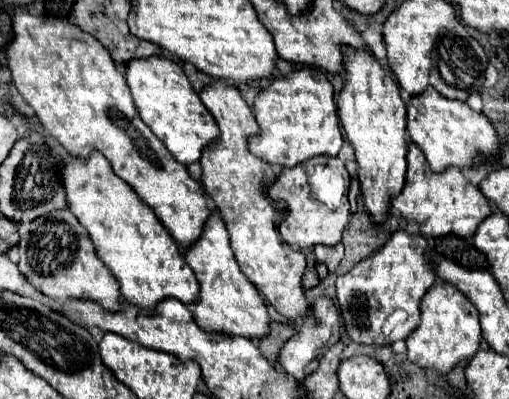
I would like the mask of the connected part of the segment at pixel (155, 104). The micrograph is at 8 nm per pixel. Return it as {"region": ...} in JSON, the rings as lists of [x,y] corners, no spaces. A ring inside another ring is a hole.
{"region":[[[142,58],[126,64],[126,82],[134,96],[134,104],[140,112],[142,122],[164,142],[164,146],[178,158],[180,164],[194,164],[200,160],[204,148],[218,142],[220,130],[216,120],[194,92],[180,64],[168,58]]]}

